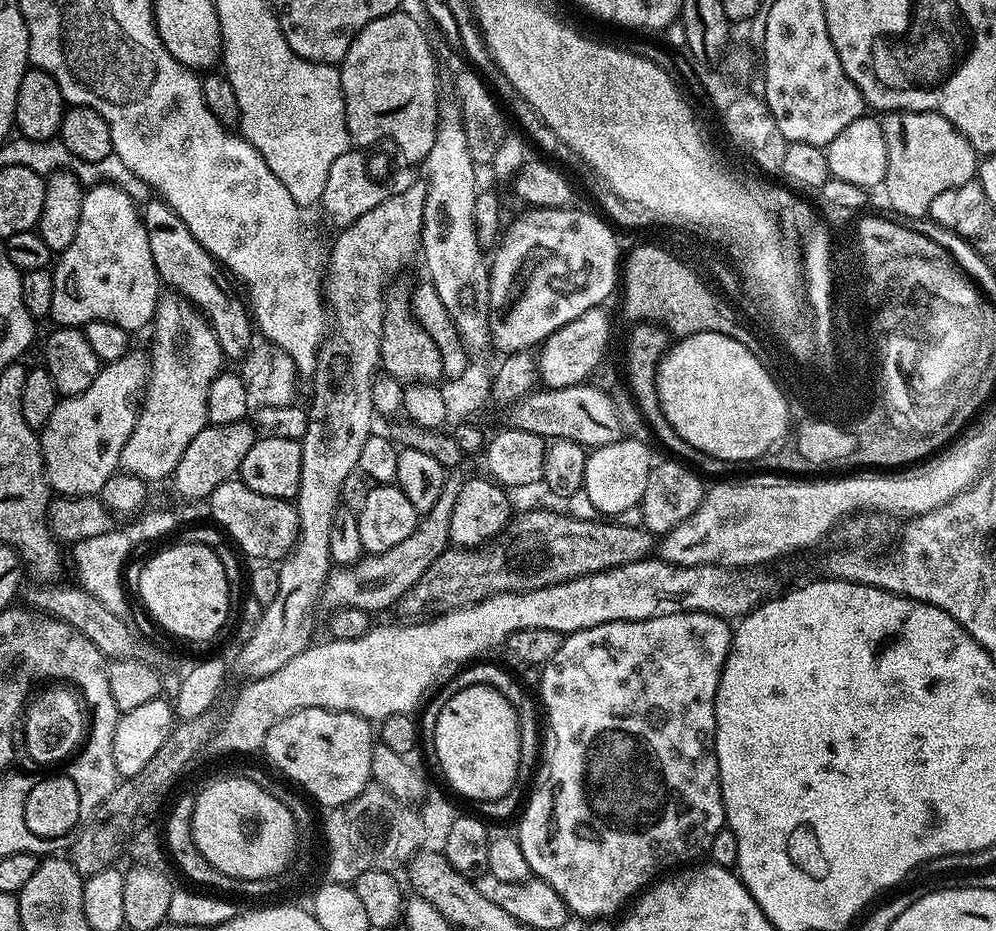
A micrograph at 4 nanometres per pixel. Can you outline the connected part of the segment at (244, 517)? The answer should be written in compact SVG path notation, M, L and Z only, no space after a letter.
M233 478L222 482L213 490L211 504L212 516L217 520L215 523L225 533L228 531L232 535L231 543L245 557L253 556L251 559L256 562L279 562L295 548L300 534L300 519L296 516L293 501L263 496L258 494L258 490L250 490L250 486L238 478Z

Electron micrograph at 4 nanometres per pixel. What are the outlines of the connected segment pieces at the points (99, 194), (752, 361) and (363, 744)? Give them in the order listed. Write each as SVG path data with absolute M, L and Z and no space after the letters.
M112 184L89 187L82 198L78 234L74 234L74 242L70 242L67 250L59 253L52 277L54 300L50 316L57 320L57 325L83 326L101 320L114 322L114 326L122 326L122 330L130 334L136 334L139 328L147 329L156 312L156 303L162 295L162 285L156 273L154 258L150 254L150 242L146 238L146 226L138 204Z
M699 332L677 339L660 359L656 386L662 413L674 430L690 446L714 458L735 462L756 460L763 452L771 453L788 432L790 408L774 378L754 353L726 334Z
M303 708L297 712L291 712L288 716L283 716L272 729L266 734L264 739L263 755L268 755L268 760L281 772L284 776L289 776L296 784L301 784L318 803L324 804L325 809L337 808L346 802L350 802L354 798L358 798L358 794L362 794L362 790L369 787L370 781L373 779L371 774L371 748L374 743L374 728L373 725L364 716L359 716L353 712L335 712L334 710L326 710L325 708Z

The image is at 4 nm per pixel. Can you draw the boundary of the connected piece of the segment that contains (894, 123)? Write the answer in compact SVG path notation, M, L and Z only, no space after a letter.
M890 112L883 117L884 137L886 138L886 174L882 192L888 195L897 217L928 216L930 202L946 190L954 190L970 182L978 172L978 154L970 142L946 118L936 112Z

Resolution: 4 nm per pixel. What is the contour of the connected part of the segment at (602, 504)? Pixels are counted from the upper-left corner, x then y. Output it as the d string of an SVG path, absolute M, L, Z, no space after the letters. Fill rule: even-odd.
M621 438L601 448L588 452L586 474L584 475L583 495L597 508L604 518L616 518L619 512L628 512L639 505L646 490L646 482L652 473L654 457L643 440Z

